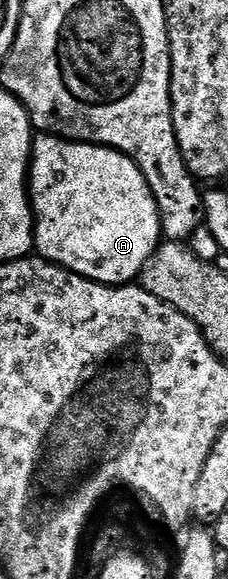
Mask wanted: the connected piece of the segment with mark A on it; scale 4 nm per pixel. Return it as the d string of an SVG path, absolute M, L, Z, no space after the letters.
M37 134L32 140L30 202L34 216L34 247L39 258L55 263L57 267L65 267L66 270L73 271L75 275L93 279L95 283L105 283L108 287L122 287L139 280L148 260L151 259L156 248L161 246L162 243L160 211L156 208L156 199L152 196L146 177L140 172L138 165L129 155L123 155L112 147L102 147L98 143L77 143L70 139L61 139L58 135Z

